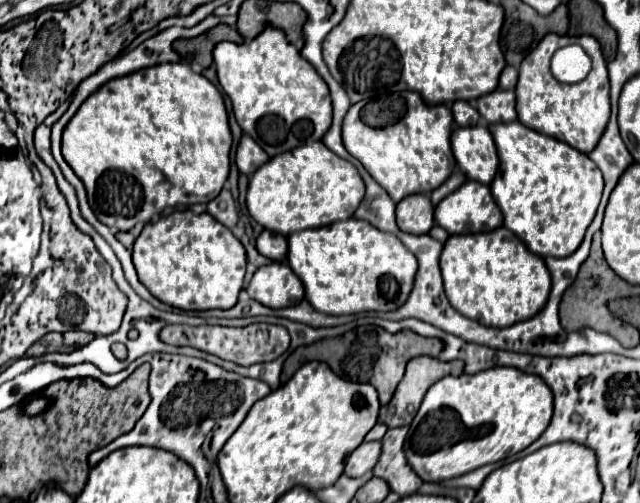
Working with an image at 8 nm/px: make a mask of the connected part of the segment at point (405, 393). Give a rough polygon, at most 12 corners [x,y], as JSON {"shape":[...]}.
{"shape":[[415,357],[379,421],[409,425],[427,389],[461,375],[463,361]]}

